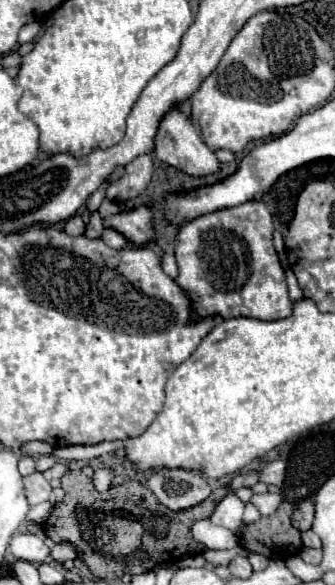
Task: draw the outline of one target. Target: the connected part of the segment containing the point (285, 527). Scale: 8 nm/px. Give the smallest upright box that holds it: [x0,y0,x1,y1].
[241,502,301,558]

